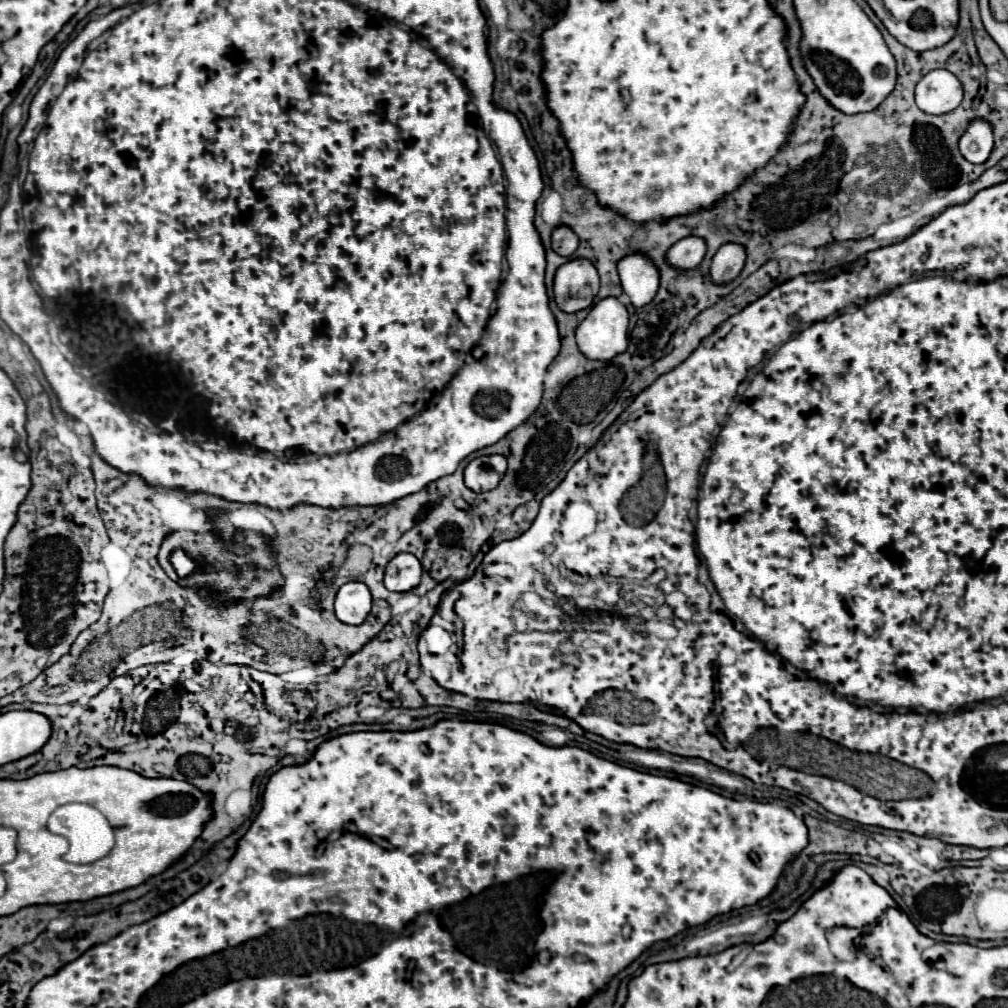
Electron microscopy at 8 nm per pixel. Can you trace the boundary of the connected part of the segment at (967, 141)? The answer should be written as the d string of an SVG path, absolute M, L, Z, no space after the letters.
M982 119L972 121L960 139L960 151L970 163L984 163L990 157L993 146L993 129Z

